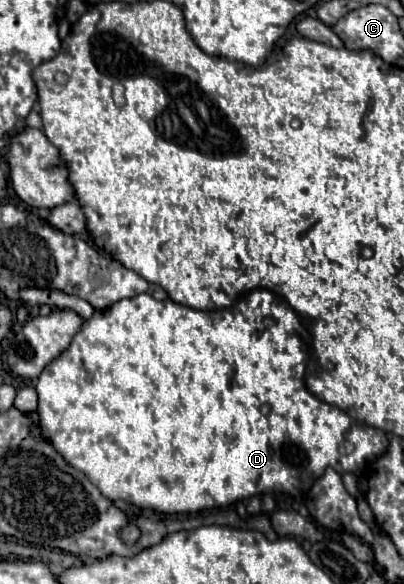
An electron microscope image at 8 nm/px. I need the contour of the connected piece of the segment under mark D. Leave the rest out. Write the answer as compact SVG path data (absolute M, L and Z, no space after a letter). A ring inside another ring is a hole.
M267 289L251 291L243 297L243 301L235 303L233 307L207 313L197 311L191 307L181 307L179 303L165 299L157 301L151 295L143 293L133 299L123 299L103 311L95 311L95 315L83 321L81 331L73 337L67 351L63 351L51 365L41 373L35 389L39 395L39 421L43 435L53 443L55 449L79 471L83 471L93 485L101 489L101 495L111 501L125 501L137 507L149 507L159 513L197 513L203 509L227 507L235 501L249 499L259 493L271 491L291 491L299 487L301 475L321 477L327 467L333 467L337 473L357 473L375 457L385 453L387 449L387 435L381 429L367 427L361 423L361 429L353 429L353 419L337 409L335 405L327 405L319 401L305 385L305 367L309 361L311 351L311 335L299 321L299 315L289 309L289 303L283 297Z

